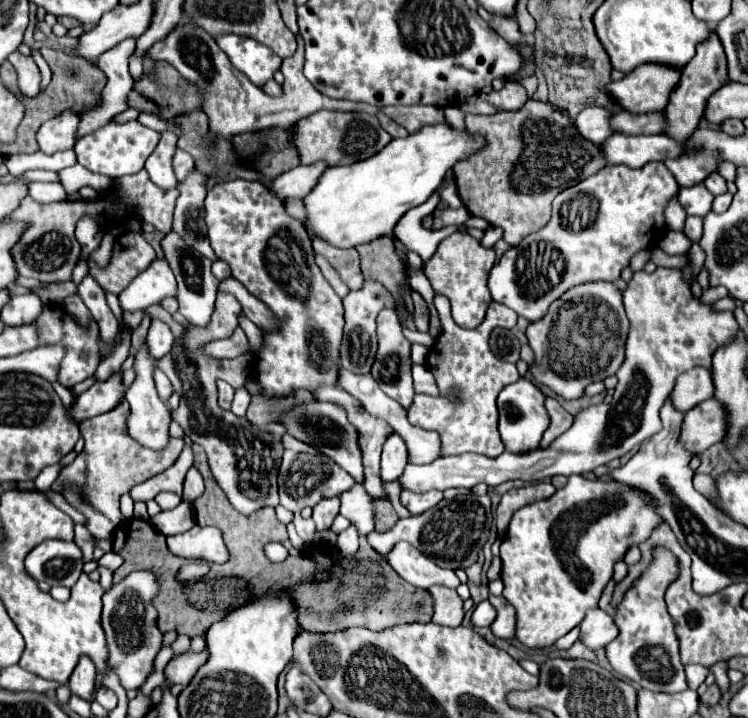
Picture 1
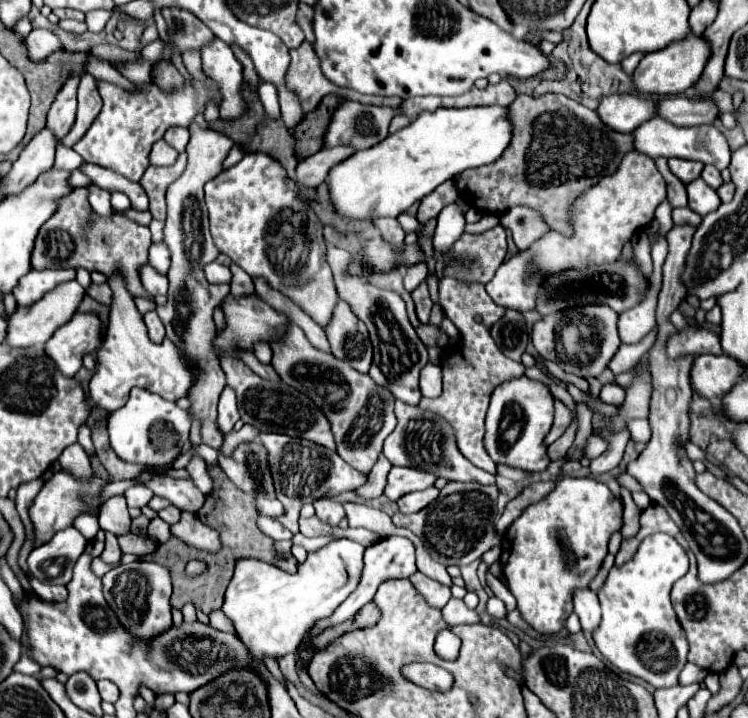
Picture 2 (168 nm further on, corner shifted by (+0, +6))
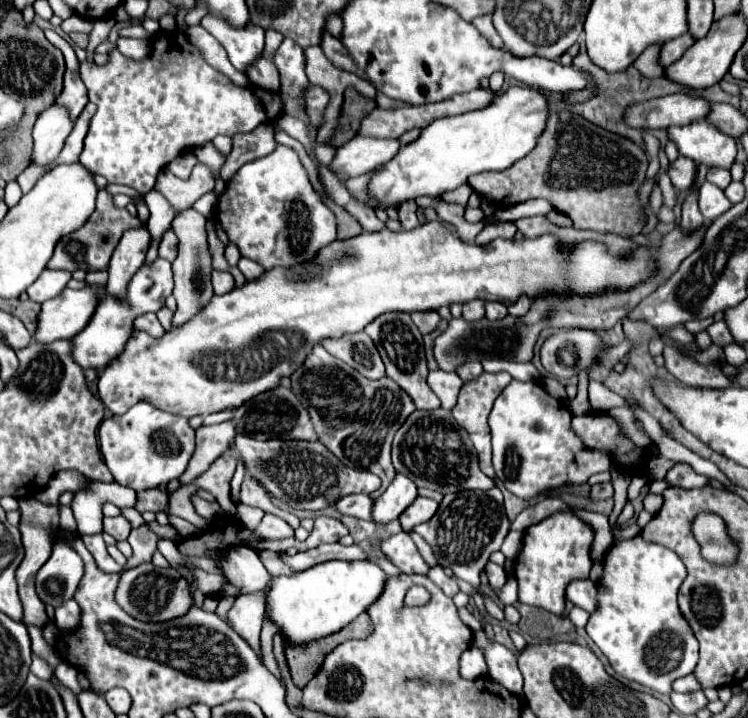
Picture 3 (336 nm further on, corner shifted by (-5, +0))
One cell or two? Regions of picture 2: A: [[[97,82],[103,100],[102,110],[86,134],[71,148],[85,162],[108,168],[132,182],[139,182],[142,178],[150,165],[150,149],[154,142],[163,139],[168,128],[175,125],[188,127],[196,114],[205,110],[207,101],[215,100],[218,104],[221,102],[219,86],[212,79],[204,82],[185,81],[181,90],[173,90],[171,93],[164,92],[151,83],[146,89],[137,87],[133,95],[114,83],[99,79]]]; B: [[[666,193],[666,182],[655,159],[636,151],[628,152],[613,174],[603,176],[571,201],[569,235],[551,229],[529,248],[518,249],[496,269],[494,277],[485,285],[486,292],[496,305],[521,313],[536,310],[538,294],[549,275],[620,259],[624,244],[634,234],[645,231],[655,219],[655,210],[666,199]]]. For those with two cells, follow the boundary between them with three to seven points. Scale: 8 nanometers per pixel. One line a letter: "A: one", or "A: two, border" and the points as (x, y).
A: one
B: one

